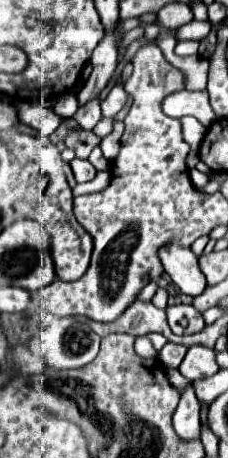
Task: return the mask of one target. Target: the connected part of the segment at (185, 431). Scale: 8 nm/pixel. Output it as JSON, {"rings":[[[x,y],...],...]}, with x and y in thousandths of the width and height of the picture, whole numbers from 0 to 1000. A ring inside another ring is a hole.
{"rings":[[[846,836],[794,858],[794,876],[759,906],[759,937],[794,963],[846,963],[882,954],[882,910],[873,910],[873,876],[855,867]]]}

